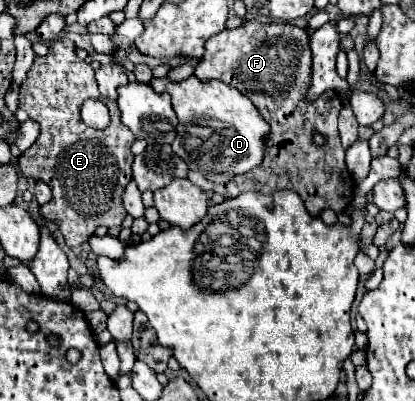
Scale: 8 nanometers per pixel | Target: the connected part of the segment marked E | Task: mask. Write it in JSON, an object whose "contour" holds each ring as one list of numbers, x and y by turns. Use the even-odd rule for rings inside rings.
{"contour":[[68,39,54,41,47,56,35,58,19,90,19,108,23,108,31,120,41,124,41,134,35,144,19,156,19,172,49,184,53,198,41,206,41,214,59,226,69,248,85,244,89,234,99,226,121,226,127,216,121,196,131,180,131,144,135,142,133,134,121,124,117,104,101,98,93,68,75,56,75,49,75,44],[89,98,107,104,111,124,105,130,95,130,83,124,81,104]]}

